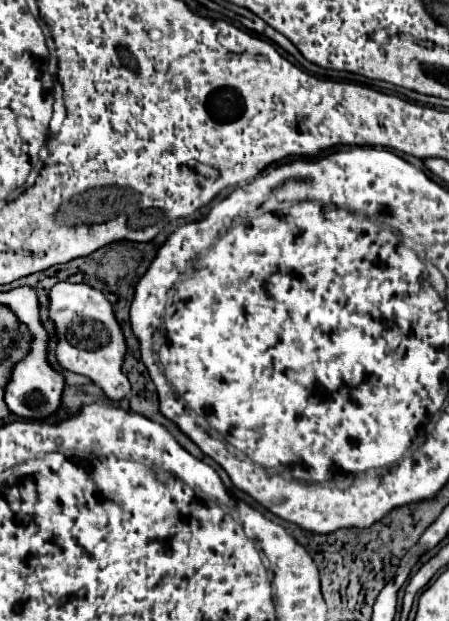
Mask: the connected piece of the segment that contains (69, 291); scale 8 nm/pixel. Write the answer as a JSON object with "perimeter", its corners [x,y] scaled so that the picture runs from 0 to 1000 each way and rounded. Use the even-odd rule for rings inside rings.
{"perimeter":[[[127,456],[109,469],[109,514],[118,517],[127,539],[127,585],[149,597],[198,607],[229,626],[243,646],[278,643],[292,630],[287,610],[269,601],[283,559],[252,494],[229,472],[185,456]]]}

